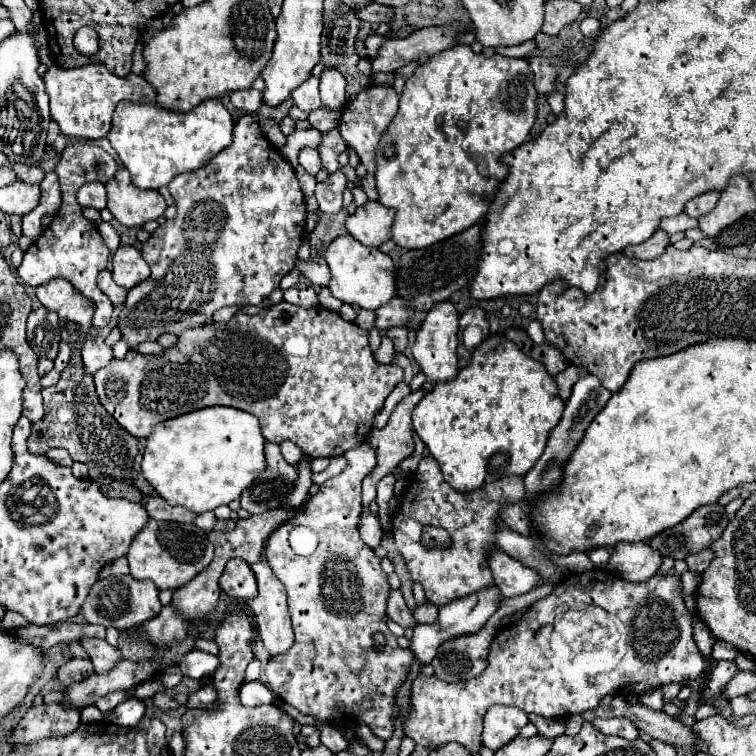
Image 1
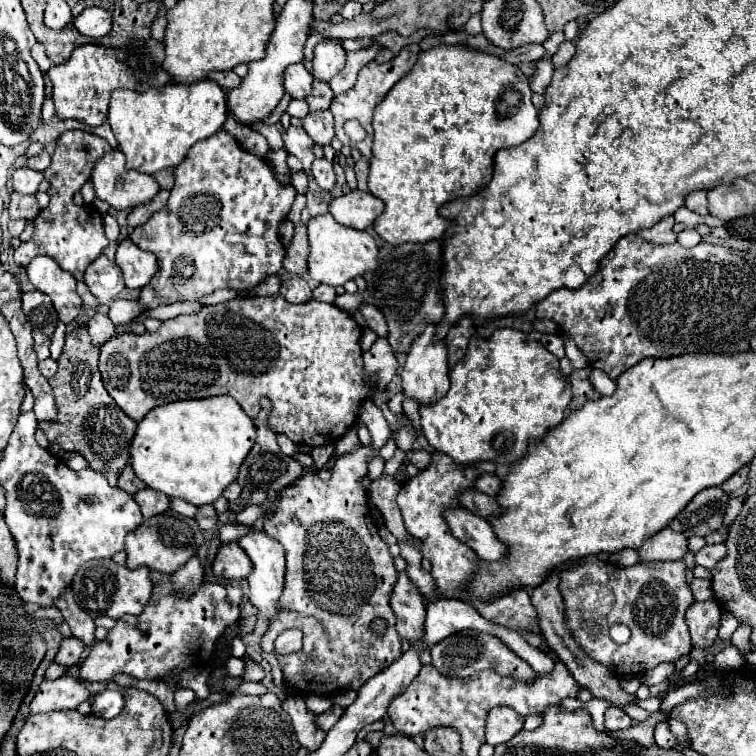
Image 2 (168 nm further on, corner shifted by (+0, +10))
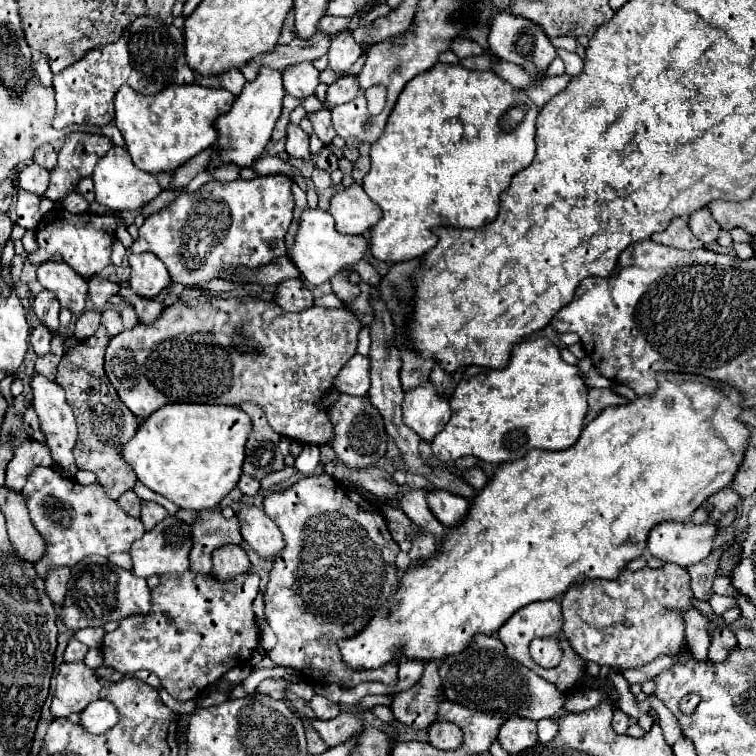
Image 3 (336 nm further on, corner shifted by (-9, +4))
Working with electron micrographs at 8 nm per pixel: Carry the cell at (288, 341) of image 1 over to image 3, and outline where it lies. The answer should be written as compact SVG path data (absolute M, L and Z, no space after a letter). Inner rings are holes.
M245 296L245 298L191 298L191 300L177 300L171 306L165 306L163 312L157 316L157 320L153 324L143 324L139 322L133 330L123 330L119 336L113 336L109 340L107 352L105 352L105 374L111 380L111 384L115 386L121 402L139 418L147 418L151 416L157 408L165 406L165 404L175 404L175 402L195 402L195 404L231 404L237 406L241 402L255 402L267 416L267 420L271 422L271 428L281 434L287 436L291 440L303 442L303 444L325 444L333 438L333 426L329 422L329 414L327 410L321 410L317 406L317 402L321 400L321 396L331 390L333 378L339 374L339 370L347 364L347 360L357 352L357 334L359 334L359 320L345 308L321 308L321 306L311 306L303 312L285 312L281 310L275 302L267 302L267 300L257 300L253 296Z

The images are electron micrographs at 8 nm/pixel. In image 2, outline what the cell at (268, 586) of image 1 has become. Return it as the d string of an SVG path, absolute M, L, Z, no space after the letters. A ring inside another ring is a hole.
M256 530L248 536L242 536L238 540L238 544L246 550L246 554L250 556L252 564L254 564L254 572L248 576L248 600L252 602L252 606L258 610L258 614L266 620L272 622L278 612L278 598L282 596L282 586L284 586L284 576L286 576L286 568L284 568L284 548L272 540L268 534L264 534L262 530Z

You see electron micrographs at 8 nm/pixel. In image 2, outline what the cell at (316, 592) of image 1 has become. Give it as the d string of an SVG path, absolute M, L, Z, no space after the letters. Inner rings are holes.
M368 398L362 404L360 410L360 420L366 426L372 426L372 444L356 448L354 452L342 454L336 458L332 466L332 478L330 482L322 482L316 472L306 472L294 486L288 490L280 492L280 500L276 504L274 514L270 512L264 518L264 532L278 540L284 550L286 550L286 584L284 584L284 594L280 598L280 614L278 618L268 626L266 634L262 636L260 646L266 652L274 650L274 640L278 634L282 634L288 628L298 628L304 634L302 650L288 654L288 656L278 656L278 662L282 666L286 682L296 688L302 696L308 694L320 694L326 696L334 690L340 688L350 688L350 690L360 690L366 680L370 680L374 674L382 672L390 662L394 662L402 654L400 646L400 636L396 632L396 618L394 612L388 604L390 594L394 590L398 572L394 568L394 560L388 552L388 544L382 542L378 528L370 516L370 506L368 506L368 496L362 486L362 478L368 472L368 462L374 456L380 456L380 450L388 442L390 436L390 426L382 412L374 406L372 398ZM374 618L384 618L386 620L386 634L376 636L368 624Z

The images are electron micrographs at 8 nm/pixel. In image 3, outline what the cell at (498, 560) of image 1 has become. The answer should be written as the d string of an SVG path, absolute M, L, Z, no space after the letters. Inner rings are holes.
M429 490L427 496L429 508L433 512L433 516L445 526L445 528L453 528L457 526L463 516L467 514L467 500L463 500L461 496L455 496L453 492L443 492L443 490Z

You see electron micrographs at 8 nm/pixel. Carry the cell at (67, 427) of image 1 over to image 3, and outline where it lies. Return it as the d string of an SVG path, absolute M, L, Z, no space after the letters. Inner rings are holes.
M99 326L99 330L91 336L81 340L77 346L65 350L59 366L55 382L63 386L69 406L73 408L79 438L77 438L77 466L81 470L91 470L97 476L97 482L103 484L107 496L117 500L123 492L131 490L135 484L135 472L129 464L123 462L121 446L135 436L139 428L139 418L119 400L115 388L109 384L105 370L103 370L103 356L109 344L107 330Z

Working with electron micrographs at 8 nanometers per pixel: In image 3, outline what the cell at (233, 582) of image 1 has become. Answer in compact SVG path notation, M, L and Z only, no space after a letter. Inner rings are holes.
M225 544L213 552L213 568L211 574L219 580L231 580L239 574L249 572L251 562L241 546Z

